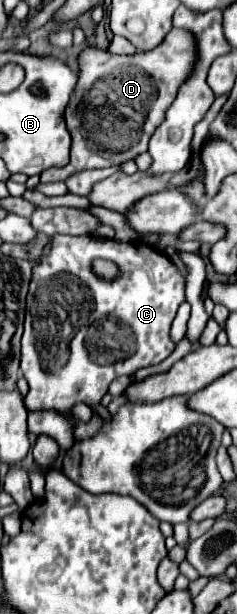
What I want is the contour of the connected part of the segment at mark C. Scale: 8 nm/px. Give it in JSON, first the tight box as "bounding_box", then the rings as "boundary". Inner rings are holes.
{"bounding_box":[21,235,185,441],"boundary":[[[55,235],[51,253],[33,267],[27,295],[21,371],[29,385],[24,399],[28,411],[51,409],[73,421],[73,441],[97,435],[99,427],[103,427],[101,415],[95,413],[89,423],[81,423],[71,417],[71,409],[77,403],[99,407],[115,377],[167,359],[175,349],[169,339],[169,329],[181,303],[185,303],[181,271],[165,253],[159,253],[147,243],[123,243],[95,235]],[[97,257],[115,261],[121,277],[115,281],[95,279],[91,261]],[[95,325],[99,325],[99,335],[97,329],[93,329]],[[97,337],[97,349],[101,351],[95,351],[99,355],[93,357],[87,343],[97,341]]]}

